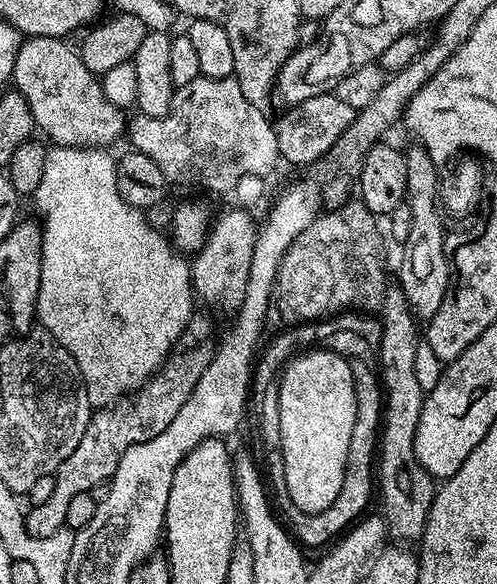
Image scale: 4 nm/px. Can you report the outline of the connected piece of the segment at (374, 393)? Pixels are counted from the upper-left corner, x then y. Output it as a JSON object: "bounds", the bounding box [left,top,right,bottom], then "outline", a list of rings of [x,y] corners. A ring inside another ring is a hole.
{"bounds":[261,359,383,549],"outline":[[[350,359],[349,369],[353,375],[353,385],[355,386],[355,406],[357,407],[355,430],[351,430],[351,446],[347,450],[343,490],[339,490],[339,498],[335,498],[335,502],[331,502],[331,506],[327,506],[327,510],[307,514],[296,508],[291,502],[291,498],[287,494],[287,482],[281,484],[283,464],[277,464],[277,453],[280,452],[277,449],[277,430],[279,428],[273,428],[273,416],[269,416],[269,432],[265,432],[261,437],[263,446],[265,446],[263,468],[267,473],[267,480],[271,485],[276,507],[279,509],[280,515],[287,521],[298,545],[304,546],[306,549],[308,549],[307,547],[317,548],[320,544],[328,545],[330,542],[336,541],[366,511],[364,508],[368,506],[369,499],[372,496],[374,499],[375,496],[375,453],[379,448],[379,433],[383,419],[383,389],[378,373],[374,367],[372,370],[367,361]]]}

